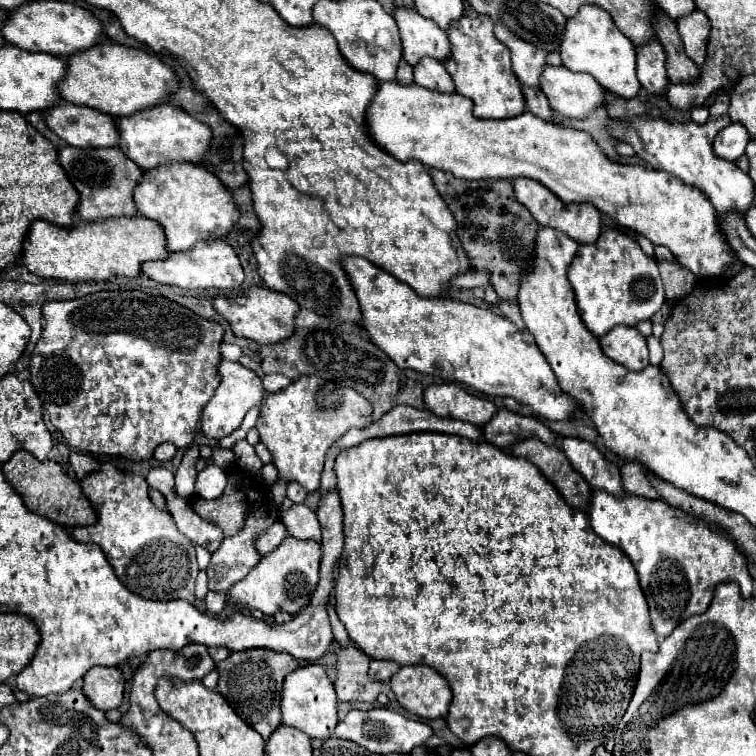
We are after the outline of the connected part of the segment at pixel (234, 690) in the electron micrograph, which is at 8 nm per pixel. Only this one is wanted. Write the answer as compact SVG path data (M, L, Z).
M247 649L247 651L233 651L225 661L217 665L219 671L219 683L217 691L227 699L231 709L253 729L259 731L263 739L267 739L273 729L281 723L279 719L279 687L283 685L283 679L287 673L295 671L299 663L287 655L277 653L273 649Z

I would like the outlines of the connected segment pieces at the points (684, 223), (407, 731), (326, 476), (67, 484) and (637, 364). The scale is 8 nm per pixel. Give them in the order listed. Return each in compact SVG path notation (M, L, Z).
M395 81L379 83L375 99L371 101L367 113L367 125L371 127L371 137L387 153L395 155L399 161L417 159L423 165L441 169L459 179L469 181L499 181L499 179L517 179L527 177L543 183L553 191L563 203L591 203L601 213L607 213L617 225L627 227L639 235L645 235L653 245L665 245L673 251L683 267L689 267L697 277L717 277L733 261L731 247L725 243L713 205L701 191L693 187L683 187L679 179L667 175L665 171L647 169L641 165L621 165L611 161L595 139L571 127L561 127L551 121L543 121L529 111L519 117L503 121L485 121L473 115L471 99L459 93L437 93L427 91L419 85L399 85Z
M373 707L373 709L365 709L365 711L361 711L361 709L349 711L347 717L343 721L339 721L339 725L335 727L333 733L341 739L349 739L349 741L365 747L367 751L375 751L379 755L411 753L413 747L425 745L433 737L433 729L427 723L407 719L385 707Z
M399 405L399 407L393 407L391 411L387 411L379 421L363 427L363 429L351 429L347 431L341 439L337 439L337 443L331 445L331 449L327 451L327 459L325 459L325 469L323 469L323 477L321 477L321 485L319 485L319 493L321 493L321 499L327 497L329 493L335 491L335 483L337 483L337 477L335 477L335 471L333 471L333 463L335 463L335 457L343 451L343 449L349 449L353 445L359 445L363 443L365 439L369 437L389 437L389 435L401 435L401 433L415 433L415 431L435 431L435 433L447 433L447 435L459 435L459 437L467 437L471 441L479 441L483 443L483 429L477 427L477 425L471 425L471 423L465 423L465 421L457 421L457 419L441 419L441 417L435 417L431 415L431 411L427 409L415 409L415 407L407 407L407 405Z
M15 451L9 461L1 463L1 469L3 469L7 483L23 499L23 503L29 511L43 515L43 517L51 519L53 523L63 525L67 529L95 523L95 511L91 509L91 503L81 493L79 483L73 481L71 477L67 477L59 463L39 461L29 451Z
M615 327L599 343L607 357L629 371L643 371L649 365L647 339L635 327Z

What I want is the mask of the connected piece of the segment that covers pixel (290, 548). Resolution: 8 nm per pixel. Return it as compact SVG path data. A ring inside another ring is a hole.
M287 537L275 551L265 555L243 581L229 587L227 609L245 607L249 611L257 609L263 615L275 615L277 611L287 611L295 615L311 601L311 595L319 581L319 561L321 561L321 547L317 541Z

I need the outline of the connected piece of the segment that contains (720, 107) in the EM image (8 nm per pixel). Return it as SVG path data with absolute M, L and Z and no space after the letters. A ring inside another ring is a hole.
M721 93L717 97L717 101L709 107L709 115L711 117L721 117L721 115L727 115L727 111L729 111L729 95Z

